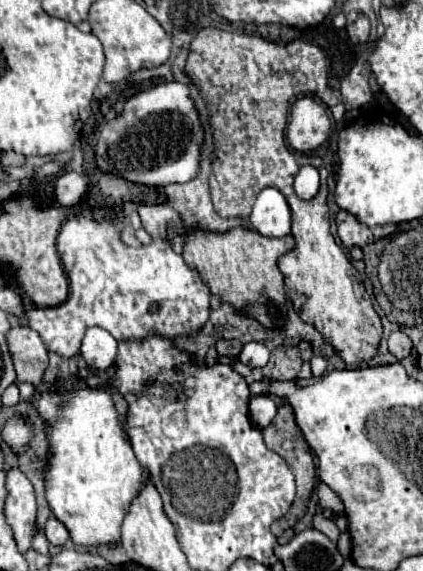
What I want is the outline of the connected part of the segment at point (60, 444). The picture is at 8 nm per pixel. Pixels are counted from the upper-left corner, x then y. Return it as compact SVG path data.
M19 383L21 399L31 403L47 427L49 461L45 465L45 493L53 515L69 529L71 539L77 545L101 545L113 543L121 537L121 523L131 499L143 485L143 467L135 461L135 453L121 423L121 415L113 403L113 397L89 387L59 391L59 383L51 383L45 391L31 383Z

